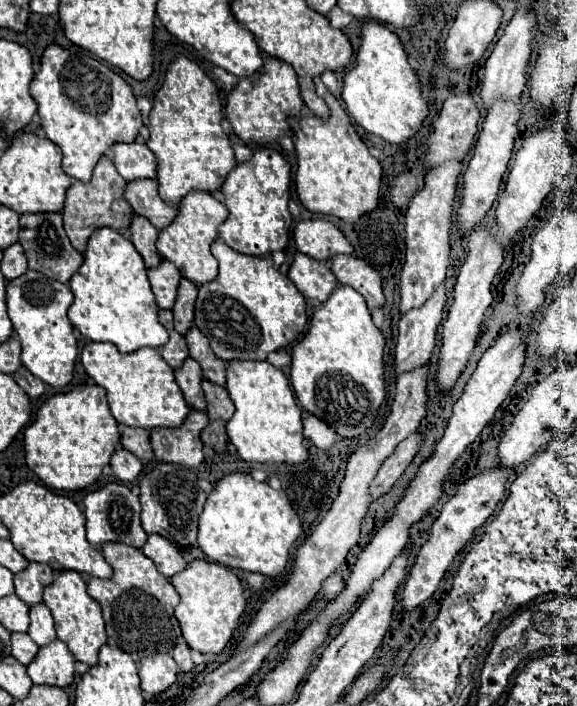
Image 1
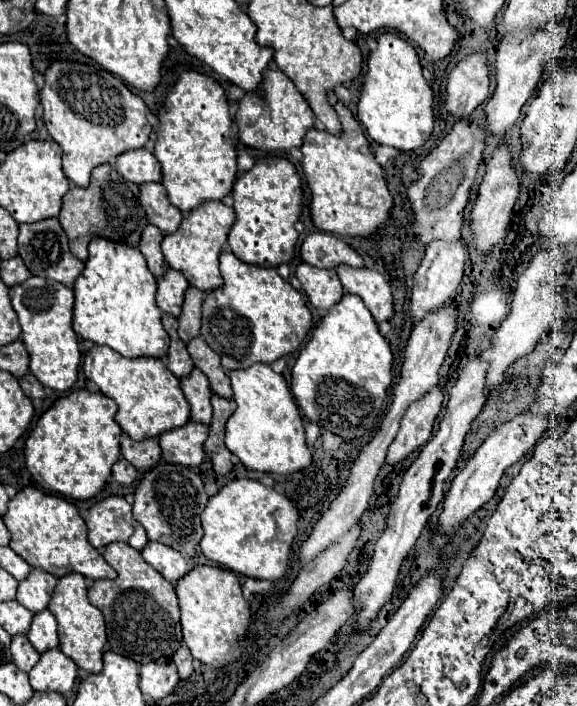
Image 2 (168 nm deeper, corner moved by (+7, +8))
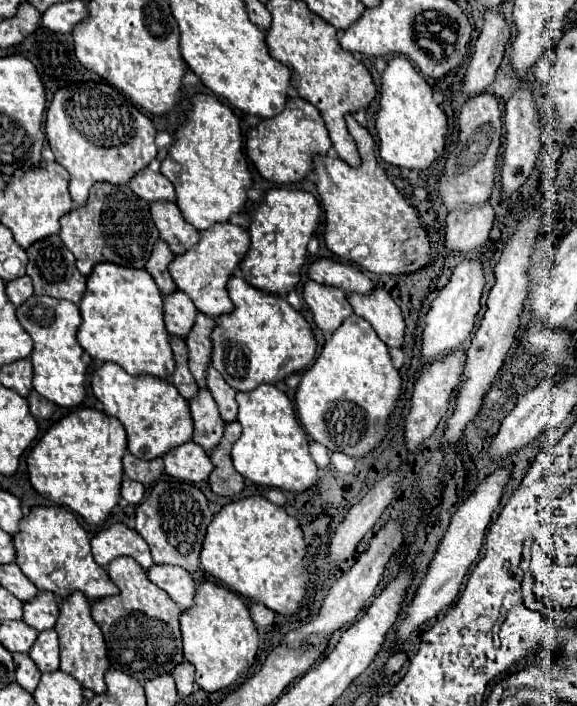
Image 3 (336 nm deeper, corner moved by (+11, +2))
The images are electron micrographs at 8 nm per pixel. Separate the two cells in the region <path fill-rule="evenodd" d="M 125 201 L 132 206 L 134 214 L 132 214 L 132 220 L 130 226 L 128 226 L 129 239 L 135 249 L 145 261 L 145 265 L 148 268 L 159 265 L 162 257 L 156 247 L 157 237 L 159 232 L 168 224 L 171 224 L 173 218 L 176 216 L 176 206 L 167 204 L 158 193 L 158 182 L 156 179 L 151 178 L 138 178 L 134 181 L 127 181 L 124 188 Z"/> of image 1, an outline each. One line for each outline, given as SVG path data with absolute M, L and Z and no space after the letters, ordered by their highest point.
M138 178L127 181L124 198L132 206L134 213L147 218L157 230L171 224L176 216L176 206L167 204L160 198L156 179Z
M136 213L132 214L127 236L148 268L159 265L162 259L156 247L159 232L160 230L157 230L147 218Z

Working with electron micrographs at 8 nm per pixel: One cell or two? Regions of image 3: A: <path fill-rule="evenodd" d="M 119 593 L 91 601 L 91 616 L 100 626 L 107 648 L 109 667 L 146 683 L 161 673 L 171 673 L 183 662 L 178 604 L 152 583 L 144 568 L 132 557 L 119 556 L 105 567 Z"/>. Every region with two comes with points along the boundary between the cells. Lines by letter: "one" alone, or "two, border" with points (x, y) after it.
A: one

